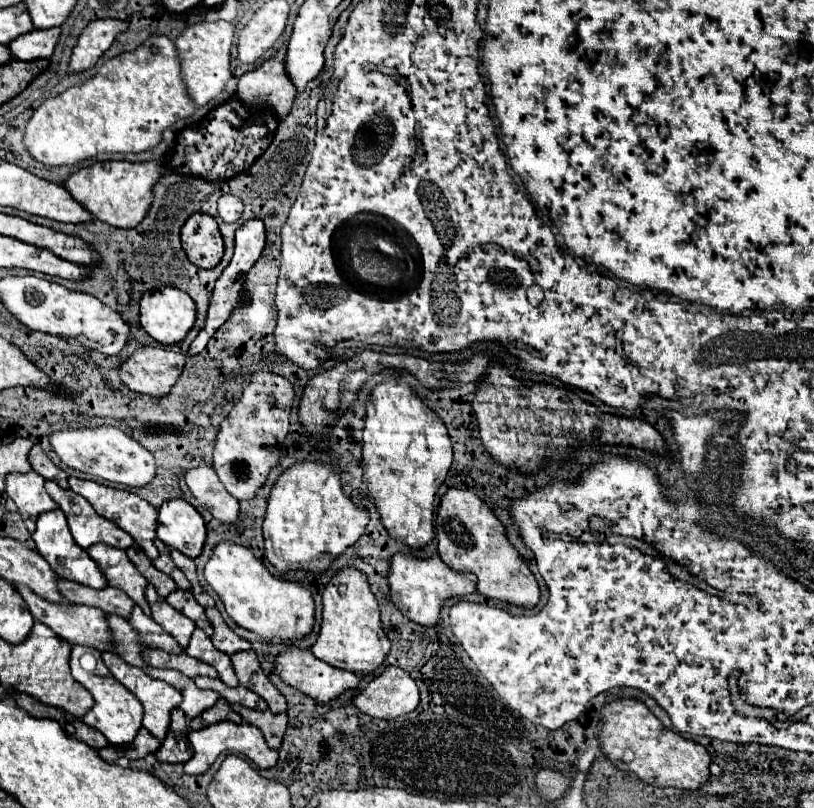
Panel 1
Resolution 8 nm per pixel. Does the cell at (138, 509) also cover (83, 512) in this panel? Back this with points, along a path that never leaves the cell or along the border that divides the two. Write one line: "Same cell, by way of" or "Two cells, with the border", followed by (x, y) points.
Two cells, with the border (69, 489), (83, 496), (100, 516), (114, 522), (122, 530), (128, 532), (134, 539), (134, 543)

